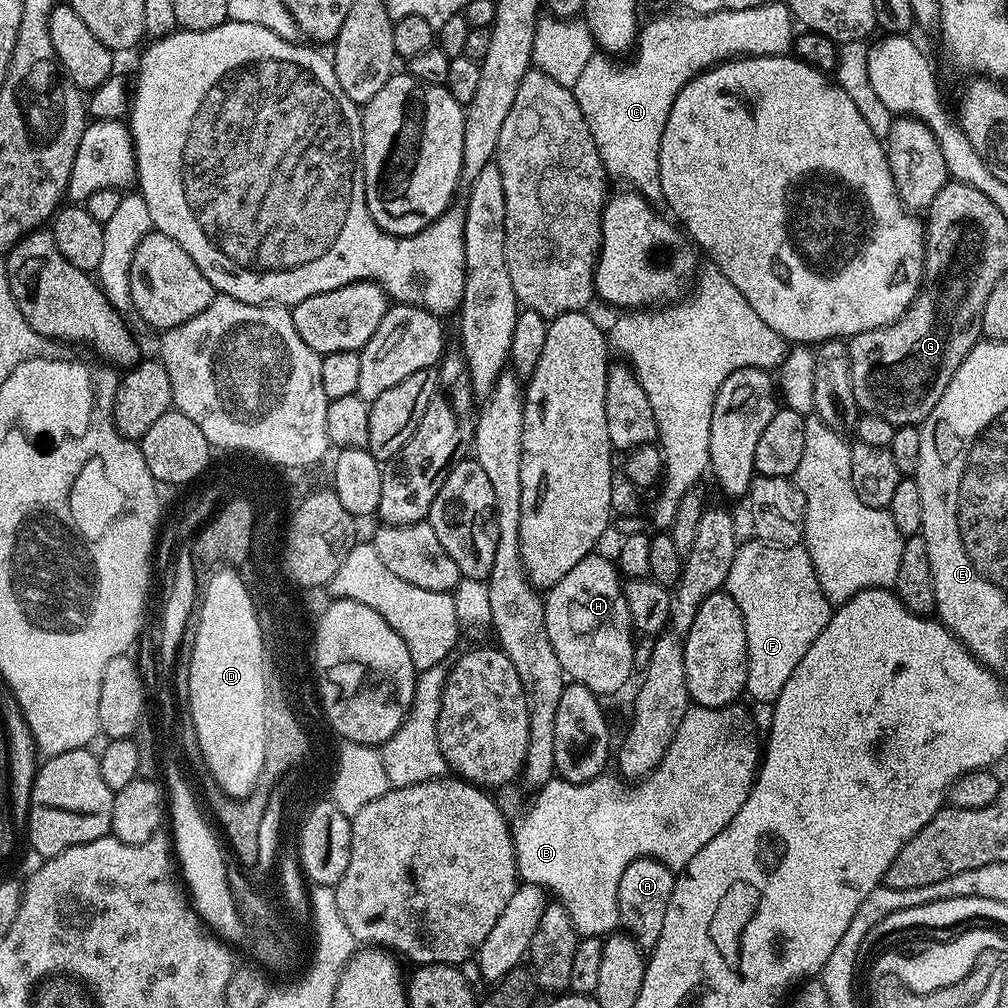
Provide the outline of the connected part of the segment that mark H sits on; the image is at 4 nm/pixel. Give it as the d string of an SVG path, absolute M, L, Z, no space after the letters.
M596 555L583 556L566 574L566 578L562 578L562 582L547 589L543 597L544 625L550 638L550 646L554 646L554 654L558 654L558 662L565 677L586 686L591 692L596 693L597 697L605 698L604 696L610 695L611 692L622 691L624 683L631 678L632 667L636 664L636 644L632 641L632 614L626 588L622 583L622 573L613 561L611 564L606 557Z

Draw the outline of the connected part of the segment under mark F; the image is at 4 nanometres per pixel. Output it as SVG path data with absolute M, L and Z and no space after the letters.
M751 538L737 547L727 574L727 591L742 612L747 638L745 691L766 704L775 703L786 679L794 672L826 626L832 605L822 594L808 549L803 545L775 545Z

